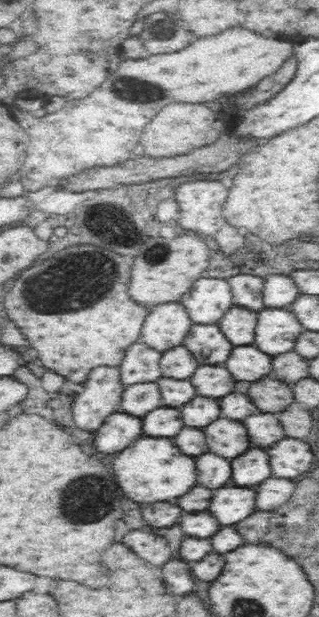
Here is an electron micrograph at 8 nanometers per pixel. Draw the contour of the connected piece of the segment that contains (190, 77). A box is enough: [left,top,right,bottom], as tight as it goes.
[118,27,293,112]

